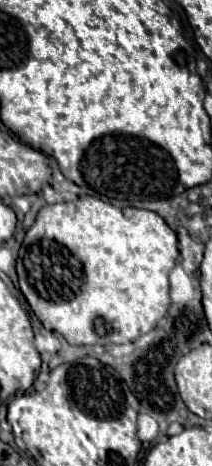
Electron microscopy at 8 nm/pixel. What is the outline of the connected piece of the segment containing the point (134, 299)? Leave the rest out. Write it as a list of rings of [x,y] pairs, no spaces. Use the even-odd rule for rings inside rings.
[[[90,195],[70,203],[44,205],[34,225],[26,231],[16,261],[20,291],[40,323],[60,333],[70,345],[132,343],[138,335],[156,327],[168,305],[184,305],[194,299],[192,279],[179,263],[178,240],[168,223],[148,209],[114,207]]]

